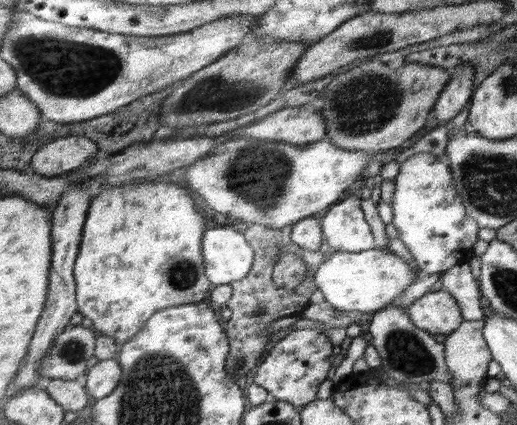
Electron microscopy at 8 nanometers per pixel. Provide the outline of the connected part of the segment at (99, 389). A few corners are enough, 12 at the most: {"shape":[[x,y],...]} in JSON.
{"shape":[[117,358],[99,361],[84,378],[98,401],[116,390]]}

